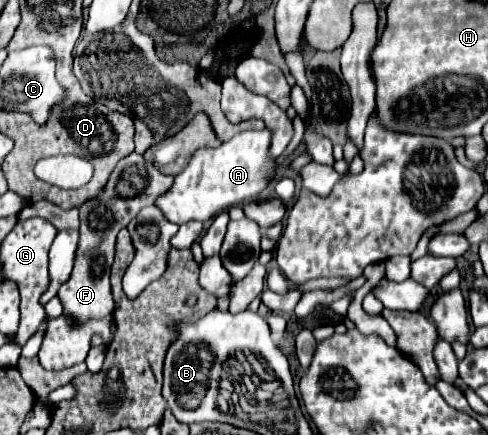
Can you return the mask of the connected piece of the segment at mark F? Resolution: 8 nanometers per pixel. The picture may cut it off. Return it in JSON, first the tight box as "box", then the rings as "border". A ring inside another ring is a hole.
{"box":[58,153,174,323],"border":[[[130,153],[116,165],[100,197],[80,207],[80,251],[76,253],[72,277],[58,291],[58,299],[62,301],[64,315],[68,319],[82,323],[88,317],[112,315],[114,301],[110,293],[110,267],[114,263],[116,235],[122,227],[128,225],[130,219],[136,217],[140,209],[152,205],[154,199],[162,197],[172,187],[172,183],[174,183],[172,175],[162,175],[142,155]]]}

